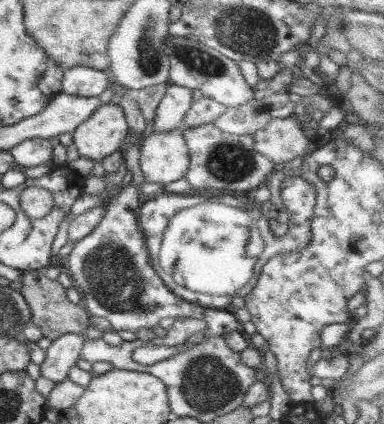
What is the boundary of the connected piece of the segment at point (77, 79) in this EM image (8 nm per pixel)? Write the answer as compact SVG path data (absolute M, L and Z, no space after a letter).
M86 66L66 68L62 78L62 92L75 96L97 97L109 86L106 71Z

